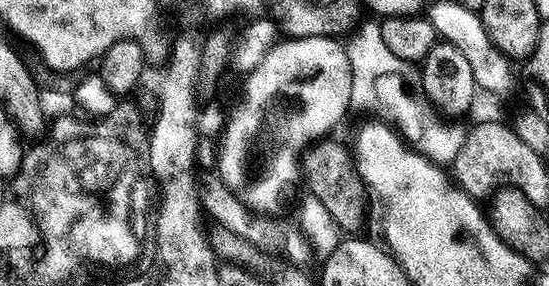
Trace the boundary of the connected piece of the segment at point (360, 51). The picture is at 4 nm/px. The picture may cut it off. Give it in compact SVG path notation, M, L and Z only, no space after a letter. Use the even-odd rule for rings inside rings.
M362 21L347 38L345 51L351 64L352 105L361 110L378 110L381 113L378 115L388 119L417 153L438 164L452 164L465 143L466 127L457 123L460 121L442 117L421 87L420 69L414 63L395 56L395 52L387 48L380 21L373 21Z

